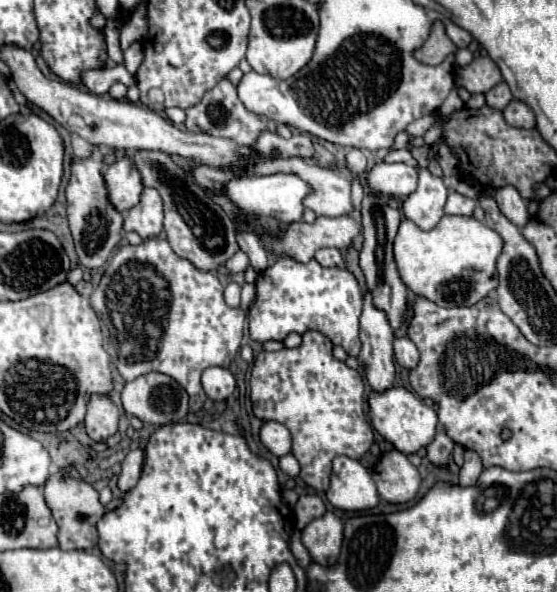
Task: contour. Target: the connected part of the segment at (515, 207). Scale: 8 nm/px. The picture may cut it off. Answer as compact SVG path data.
M501 187L501 189L497 189L495 191L495 201L497 201L501 213L511 223L515 223L517 227L525 227L527 221L531 219L529 211L527 211L527 203L519 195L519 191L515 191L515 187Z

